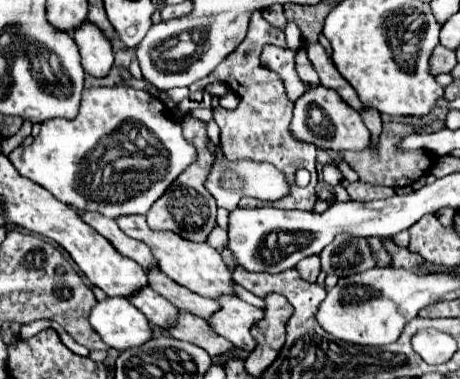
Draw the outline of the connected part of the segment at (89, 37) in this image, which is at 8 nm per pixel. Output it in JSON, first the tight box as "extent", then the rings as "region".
{"extent":[73,22,113,78],"region":[[[85,22],[85,26],[79,26],[73,32],[73,40],[81,52],[83,70],[95,78],[107,76],[113,66],[113,46],[107,42],[101,30],[91,26],[91,22]]]}

